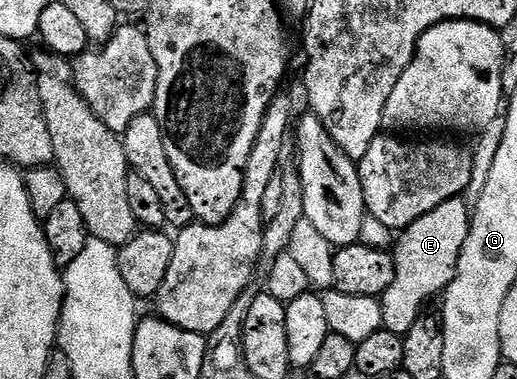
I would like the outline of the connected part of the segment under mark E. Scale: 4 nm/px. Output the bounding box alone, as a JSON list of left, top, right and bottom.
[379,196,470,335]

